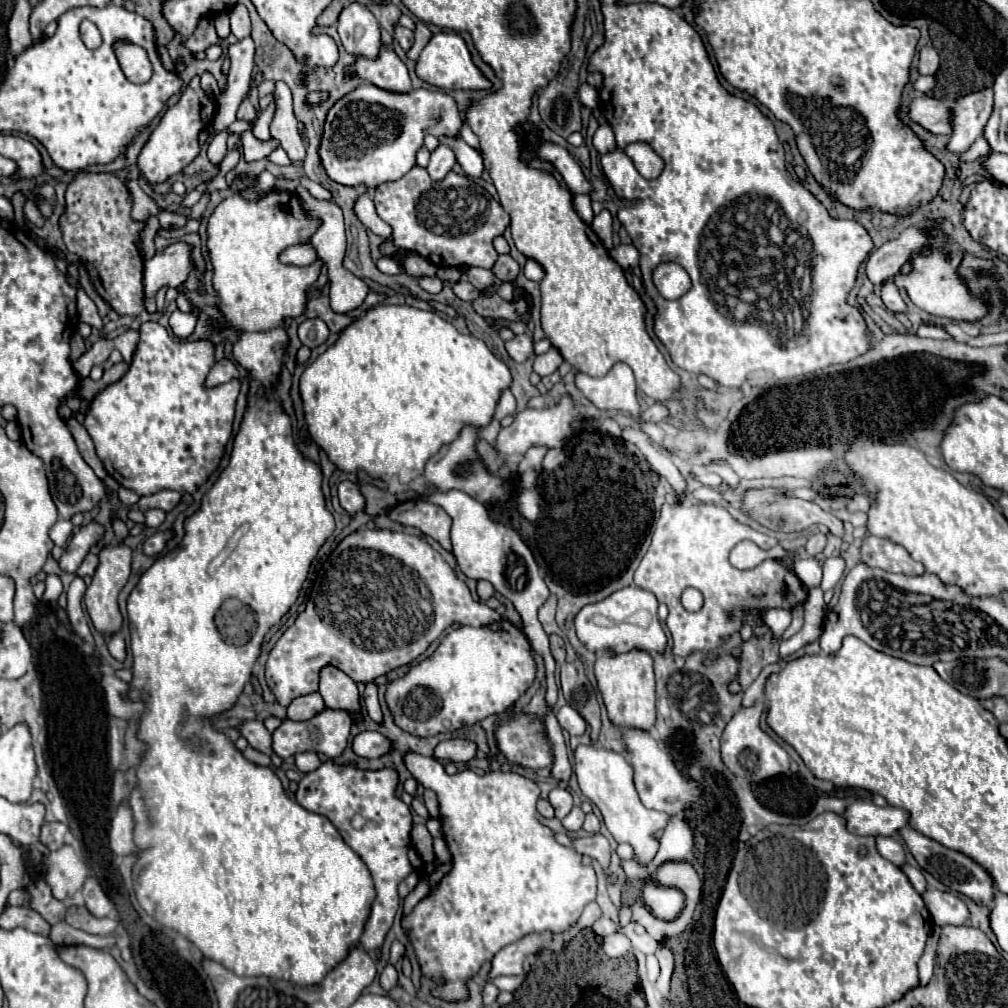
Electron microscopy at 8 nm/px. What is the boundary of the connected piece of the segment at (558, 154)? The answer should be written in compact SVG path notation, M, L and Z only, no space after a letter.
M543 142L541 148L537 150L537 154L539 154L539 158L545 158L557 166L557 170L561 172L561 176L565 178L565 182L573 194L591 194L591 190L593 190L591 182L583 176L579 162L563 146Z

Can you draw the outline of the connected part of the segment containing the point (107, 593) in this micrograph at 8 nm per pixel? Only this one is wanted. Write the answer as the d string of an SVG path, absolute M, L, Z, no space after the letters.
M127 544L105 546L99 552L99 566L97 566L97 570L93 574L93 582L89 584L83 600L85 600L85 608L87 608L89 616L91 616L93 626L103 636L111 636L111 634L115 634L115 632L119 632L123 628L123 616L119 612L117 596L119 596L121 588L129 580L129 574L131 574L131 558L133 558L133 552L131 552L131 548Z

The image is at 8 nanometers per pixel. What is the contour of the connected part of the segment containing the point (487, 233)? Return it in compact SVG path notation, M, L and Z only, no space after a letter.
M413 166L399 182L377 186L373 202L379 218L393 228L393 244L383 244L383 254L401 248L403 252L417 252L437 266L491 268L497 260L493 240L503 236L509 226L509 214L501 204L485 188L457 172L435 182L425 168Z

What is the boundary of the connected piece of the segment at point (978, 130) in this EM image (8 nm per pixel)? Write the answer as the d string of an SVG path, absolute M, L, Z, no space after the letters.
M991 88L967 94L953 104L953 134L949 142L951 152L967 152L971 144L983 134L993 110Z

